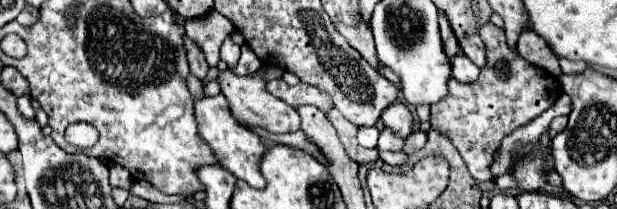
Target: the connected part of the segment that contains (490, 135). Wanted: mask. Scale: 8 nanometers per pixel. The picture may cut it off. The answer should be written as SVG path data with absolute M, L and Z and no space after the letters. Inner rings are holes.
M494 23L482 25L480 37L486 45L486 67L482 67L480 77L474 83L460 83L450 77L448 95L432 105L430 123L460 151L470 175L476 181L488 181L492 177L492 161L488 161L488 157L500 149L502 139L550 109L562 95L562 87L560 81L546 69L536 67L516 49L510 49L504 31Z

